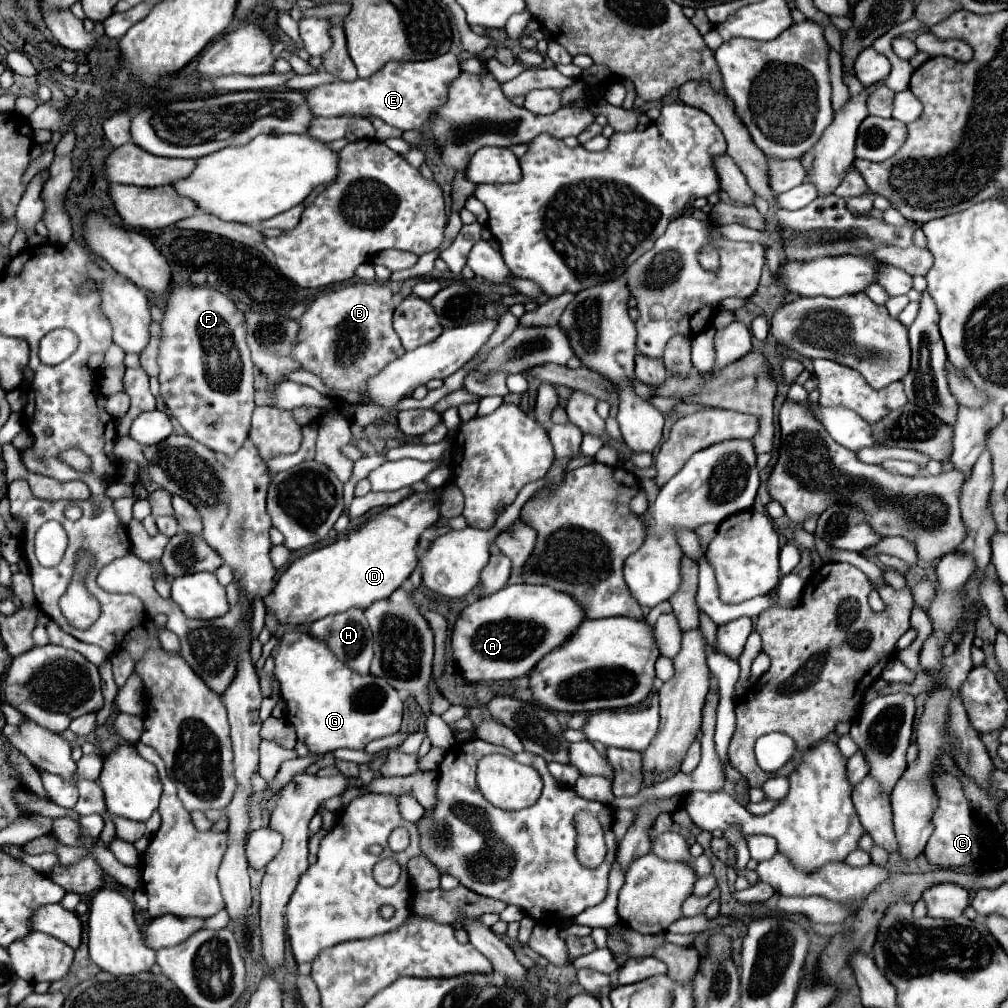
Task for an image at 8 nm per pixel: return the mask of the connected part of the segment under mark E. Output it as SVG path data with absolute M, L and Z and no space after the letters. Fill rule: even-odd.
M447 52L439 58L419 60L419 62L387 62L379 72L369 78L357 78L355 82L333 82L305 90L307 102L315 116L361 116L361 118L381 118L389 126L399 130L423 128L435 108L447 102L447 88L461 74L459 60Z

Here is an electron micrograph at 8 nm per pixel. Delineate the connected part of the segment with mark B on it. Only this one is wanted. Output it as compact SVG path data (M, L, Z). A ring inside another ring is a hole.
M347 284L315 298L299 318L299 334L291 358L303 370L319 376L335 390L365 390L369 378L383 366L405 354L399 336L391 326L395 304L387 284Z

